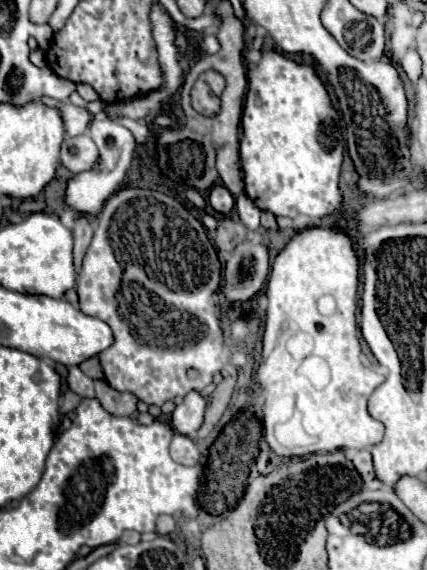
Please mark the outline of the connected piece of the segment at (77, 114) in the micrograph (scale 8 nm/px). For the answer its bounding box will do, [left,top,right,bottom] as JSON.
[41,98,91,136]

